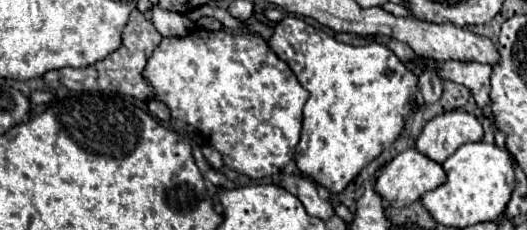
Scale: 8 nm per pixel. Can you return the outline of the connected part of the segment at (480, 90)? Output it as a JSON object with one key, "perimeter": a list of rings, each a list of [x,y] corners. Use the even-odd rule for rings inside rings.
{"perimeter":[[[421,57],[419,61],[405,61],[405,67],[417,77],[423,73],[425,67],[429,67],[429,69],[435,69],[435,73],[441,79],[449,79],[453,83],[465,85],[477,99],[479,107],[483,107],[483,103],[487,103],[489,99],[491,65],[483,65],[475,61],[433,61],[433,59]]]}

